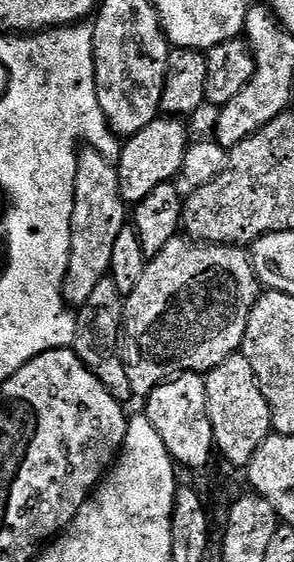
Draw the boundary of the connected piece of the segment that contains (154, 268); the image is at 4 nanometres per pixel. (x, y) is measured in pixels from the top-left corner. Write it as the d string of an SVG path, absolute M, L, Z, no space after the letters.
M183 235L172 239L160 253L154 254L154 256L148 260L145 271L141 275L141 283L137 283L137 287L133 287L133 291L126 294L125 297L125 304L123 305L125 360L127 363L127 374L129 375L132 394L139 395L139 393L142 393L142 395L148 395L158 385L165 384L172 378L178 377L179 374L198 373L206 375L221 363L225 363L225 359L229 359L233 354L240 352L243 348L243 340L245 339L245 331L249 323L251 309L255 306L260 296L261 286L259 284L259 278L255 275L255 269L251 265L251 259L246 248L236 247L234 245L196 243L194 240L188 239Z

